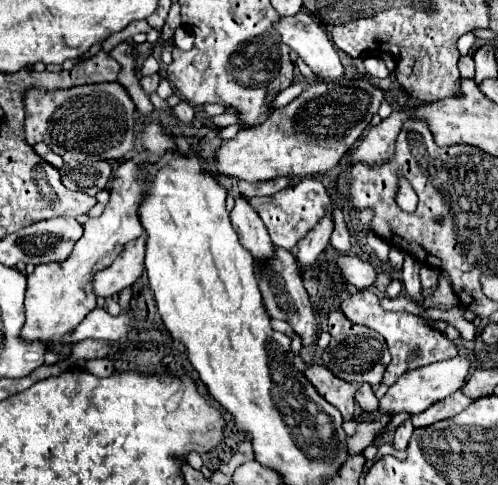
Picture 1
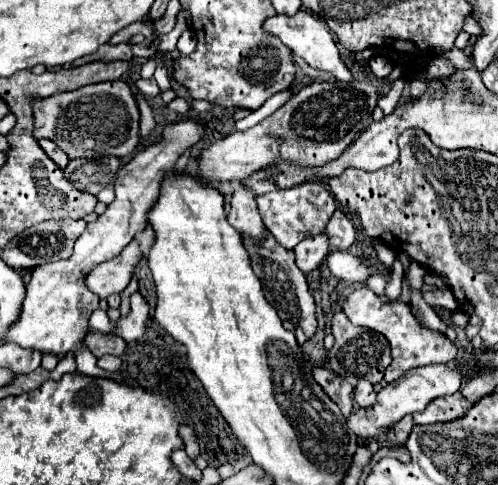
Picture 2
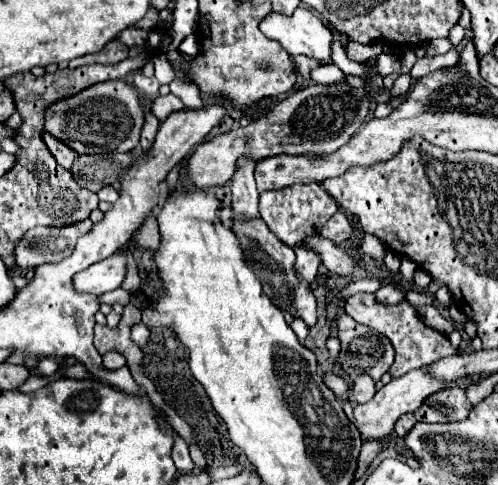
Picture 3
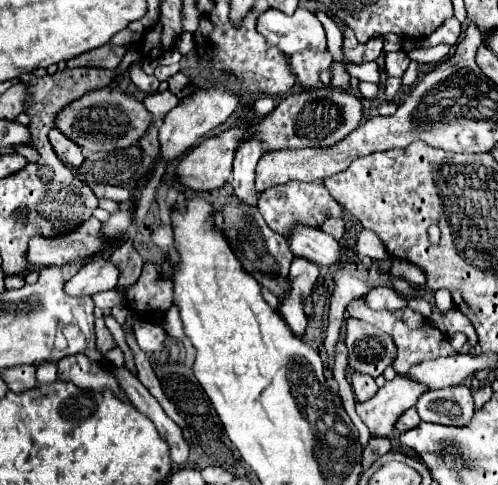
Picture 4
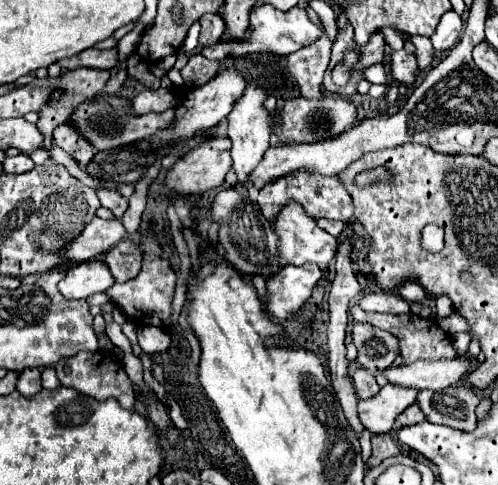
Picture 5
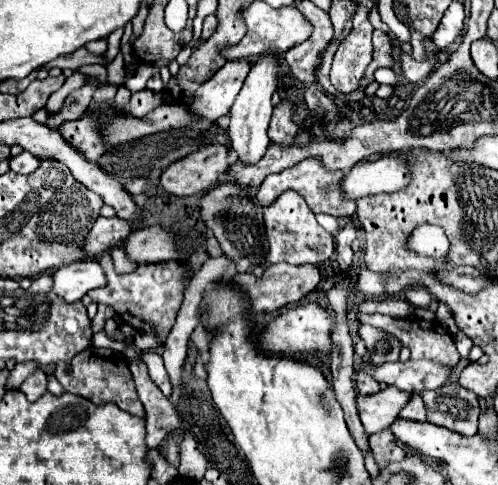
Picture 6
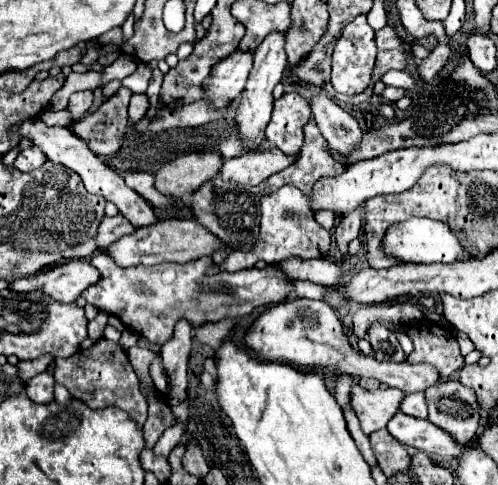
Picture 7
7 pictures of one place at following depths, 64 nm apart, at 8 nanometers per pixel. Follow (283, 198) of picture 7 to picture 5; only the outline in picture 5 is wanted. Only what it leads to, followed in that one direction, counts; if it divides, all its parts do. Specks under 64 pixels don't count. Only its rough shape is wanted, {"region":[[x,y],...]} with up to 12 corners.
{"region":[[296,202],[274,232],[286,264],[326,268],[338,242]]}

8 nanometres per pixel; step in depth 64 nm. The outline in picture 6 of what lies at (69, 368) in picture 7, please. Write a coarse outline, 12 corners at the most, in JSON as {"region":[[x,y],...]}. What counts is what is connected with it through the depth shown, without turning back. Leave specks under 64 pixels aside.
{"region":[[88,348],[54,376],[66,392],[144,418],[124,356]]}

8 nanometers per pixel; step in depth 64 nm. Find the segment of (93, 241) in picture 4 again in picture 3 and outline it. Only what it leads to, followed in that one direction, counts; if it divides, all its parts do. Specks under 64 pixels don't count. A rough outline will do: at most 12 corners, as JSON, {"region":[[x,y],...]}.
{"region":[[82,220],[32,228],[14,248],[18,268],[34,270],[68,258],[90,232]]}

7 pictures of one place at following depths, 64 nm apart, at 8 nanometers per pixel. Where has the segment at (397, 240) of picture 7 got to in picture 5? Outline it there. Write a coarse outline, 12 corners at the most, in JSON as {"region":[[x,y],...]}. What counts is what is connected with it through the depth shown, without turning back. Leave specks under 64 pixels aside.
{"region":[[428,224],[422,230],[422,246],[430,252],[444,248],[440,226]]}

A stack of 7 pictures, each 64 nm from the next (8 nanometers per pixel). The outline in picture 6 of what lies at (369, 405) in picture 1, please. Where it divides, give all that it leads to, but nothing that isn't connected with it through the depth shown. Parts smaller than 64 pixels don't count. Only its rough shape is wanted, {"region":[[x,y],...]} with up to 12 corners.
{"region":[[366,372],[356,374],[356,388],[360,394],[376,394],[378,382]]}

